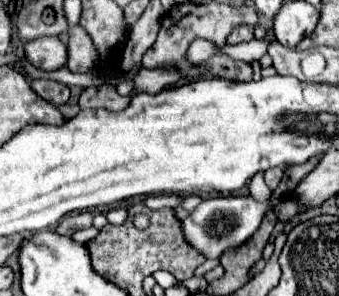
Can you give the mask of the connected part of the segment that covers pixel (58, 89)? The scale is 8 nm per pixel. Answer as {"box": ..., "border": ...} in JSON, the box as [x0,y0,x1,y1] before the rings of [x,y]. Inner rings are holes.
{"box":[32,80,70,104],"border":[[[32,80],[32,90],[50,104],[64,104],[70,98],[70,88],[52,80]]]}

